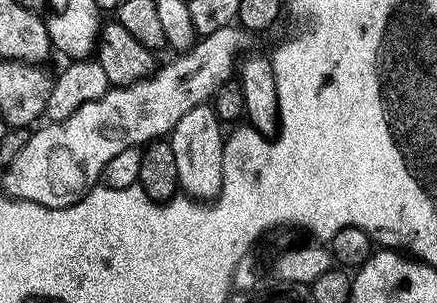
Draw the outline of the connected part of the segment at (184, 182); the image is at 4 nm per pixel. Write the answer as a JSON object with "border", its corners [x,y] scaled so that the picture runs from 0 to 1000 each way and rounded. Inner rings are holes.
{"border":[[[483,347],[444,353],[410,399],[387,439],[384,472],[403,521],[407,604],[412,627],[451,663],[481,663],[501,644],[510,607],[510,479],[515,432],[506,396]]]}

